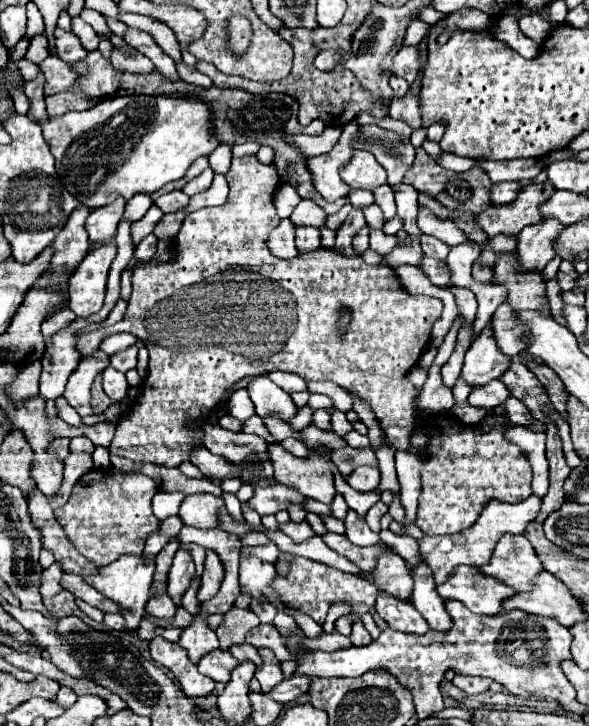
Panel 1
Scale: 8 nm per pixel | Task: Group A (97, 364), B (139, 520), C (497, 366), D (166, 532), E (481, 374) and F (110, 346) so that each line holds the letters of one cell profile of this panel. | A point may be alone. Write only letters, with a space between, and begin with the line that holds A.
A
B
C E
D
F

